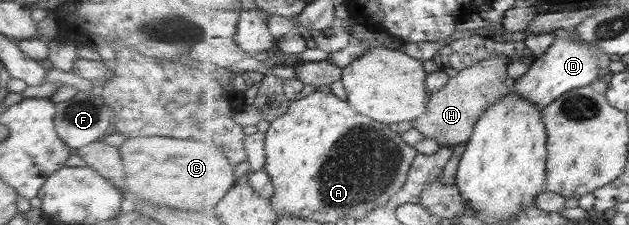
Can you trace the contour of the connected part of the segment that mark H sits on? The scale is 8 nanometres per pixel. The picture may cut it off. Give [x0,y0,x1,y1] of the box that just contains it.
[413,55,512,146]

